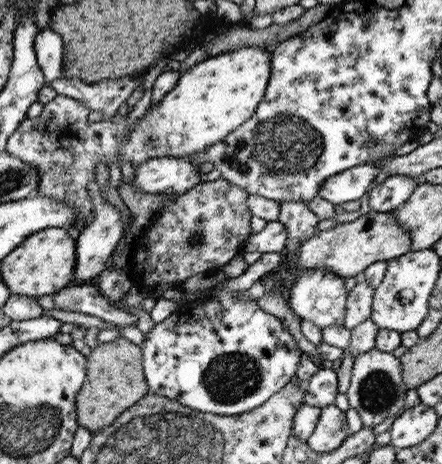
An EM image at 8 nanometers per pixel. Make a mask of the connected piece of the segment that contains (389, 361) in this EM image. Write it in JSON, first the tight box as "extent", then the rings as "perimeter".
{"extent":[345,348,409,427],"perimeter":[[[372,348],[355,356],[350,387],[345,394],[350,408],[360,416],[363,427],[375,427],[402,410],[409,390],[402,374],[401,361],[392,352]]]}

